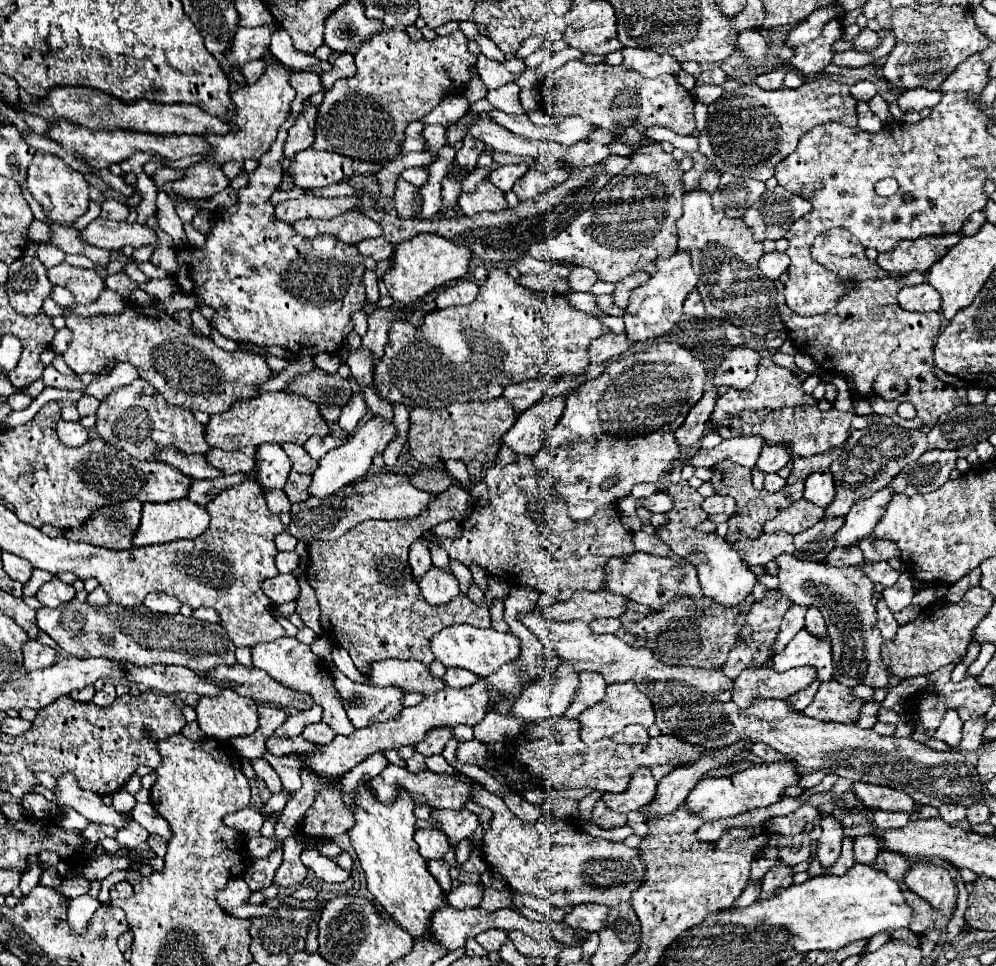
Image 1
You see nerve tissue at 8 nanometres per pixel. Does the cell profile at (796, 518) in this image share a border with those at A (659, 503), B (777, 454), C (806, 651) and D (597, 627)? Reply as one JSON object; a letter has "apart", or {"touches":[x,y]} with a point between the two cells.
{"A":"apart","B":"apart","C":"apart","D":"apart"}

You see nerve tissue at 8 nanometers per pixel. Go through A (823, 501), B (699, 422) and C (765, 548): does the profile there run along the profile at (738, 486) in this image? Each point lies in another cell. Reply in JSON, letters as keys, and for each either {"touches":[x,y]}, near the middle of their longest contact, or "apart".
{"A":{"touches":[803,489]},"B":"apart","C":{"touches":[747,538]}}

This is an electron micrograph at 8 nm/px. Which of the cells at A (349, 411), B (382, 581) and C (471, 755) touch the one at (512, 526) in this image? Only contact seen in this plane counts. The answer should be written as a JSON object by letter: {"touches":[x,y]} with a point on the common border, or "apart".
{"A":"apart","B":{"touches":[501,578]},"C":"apart"}

